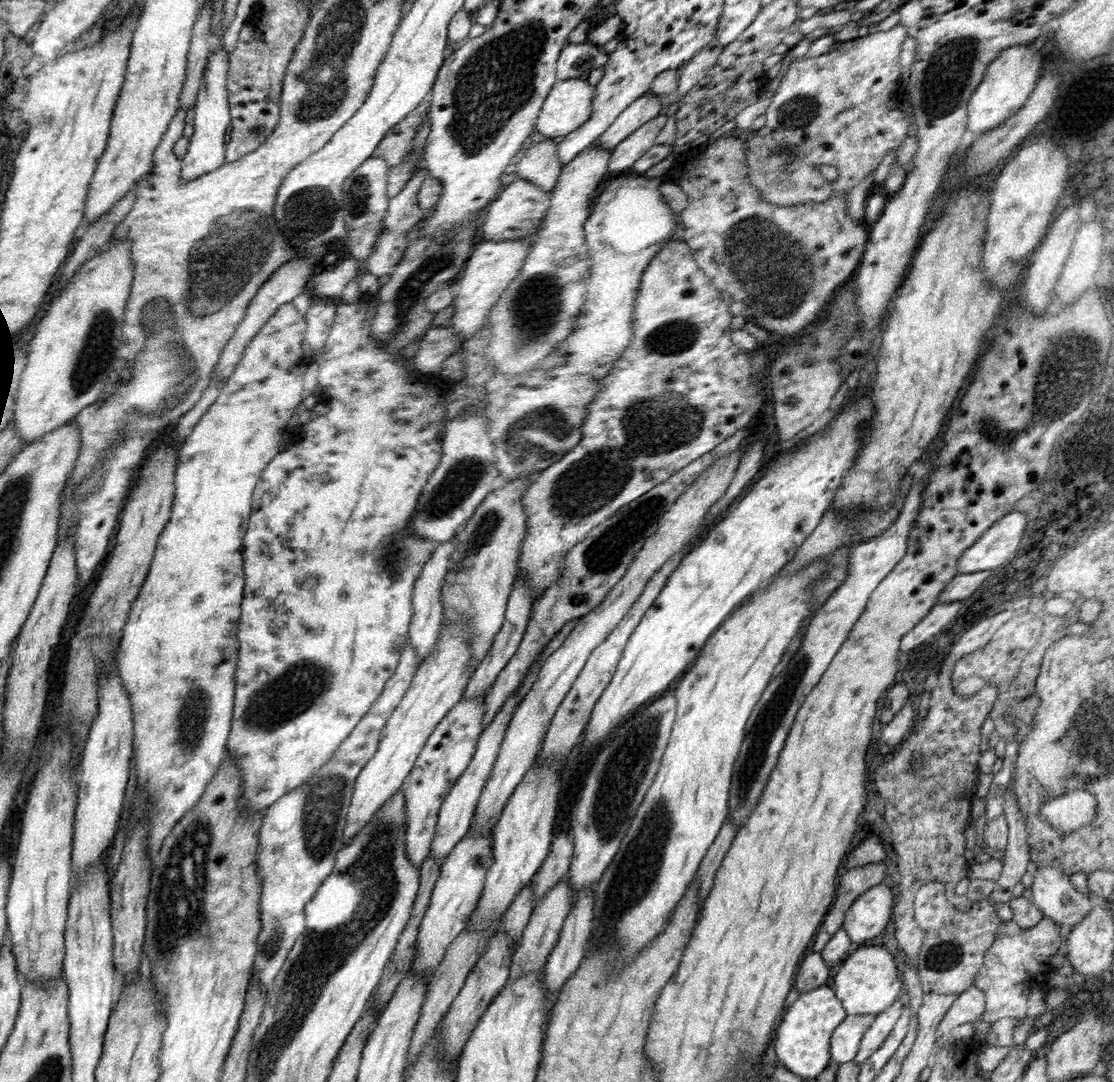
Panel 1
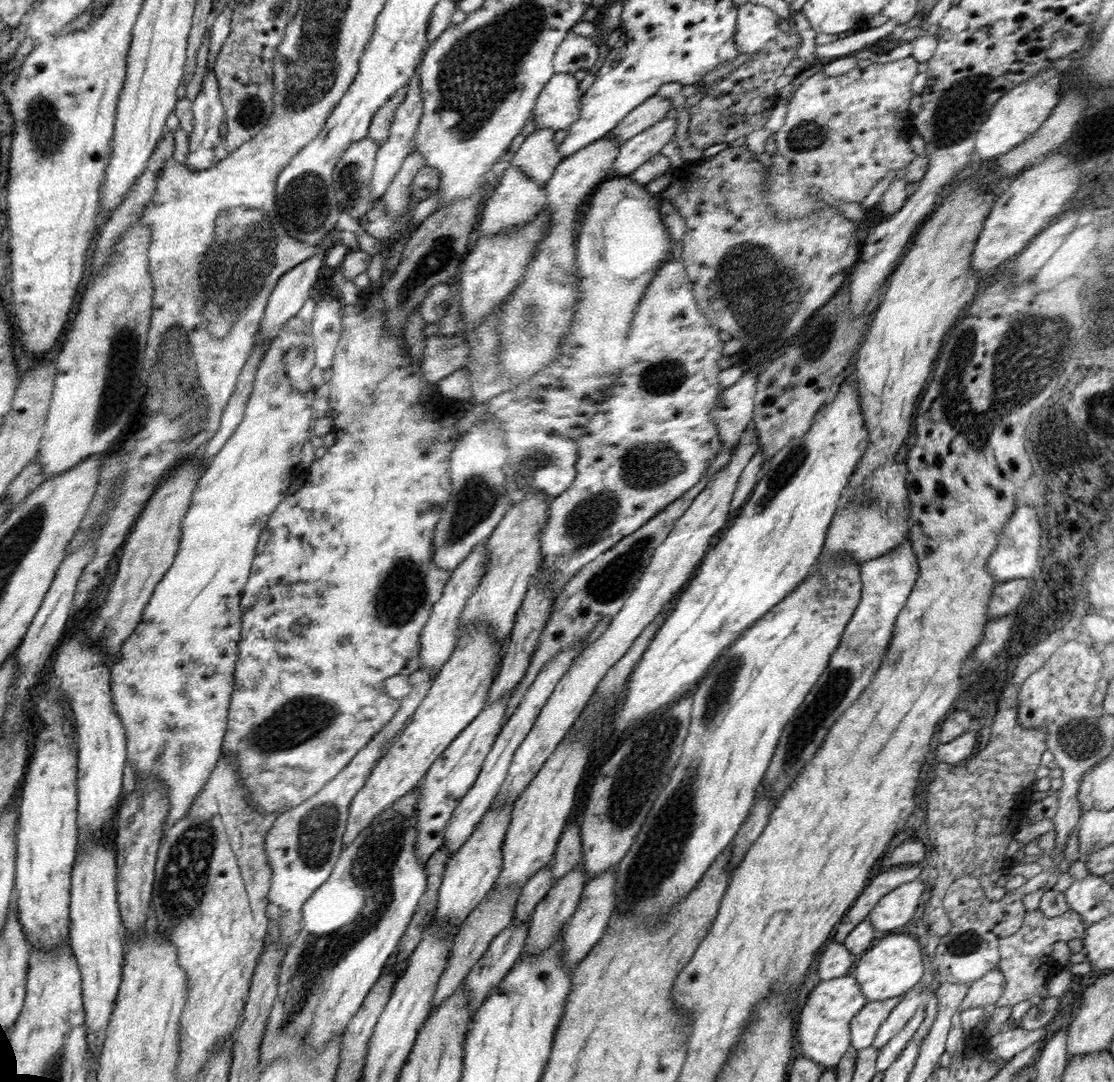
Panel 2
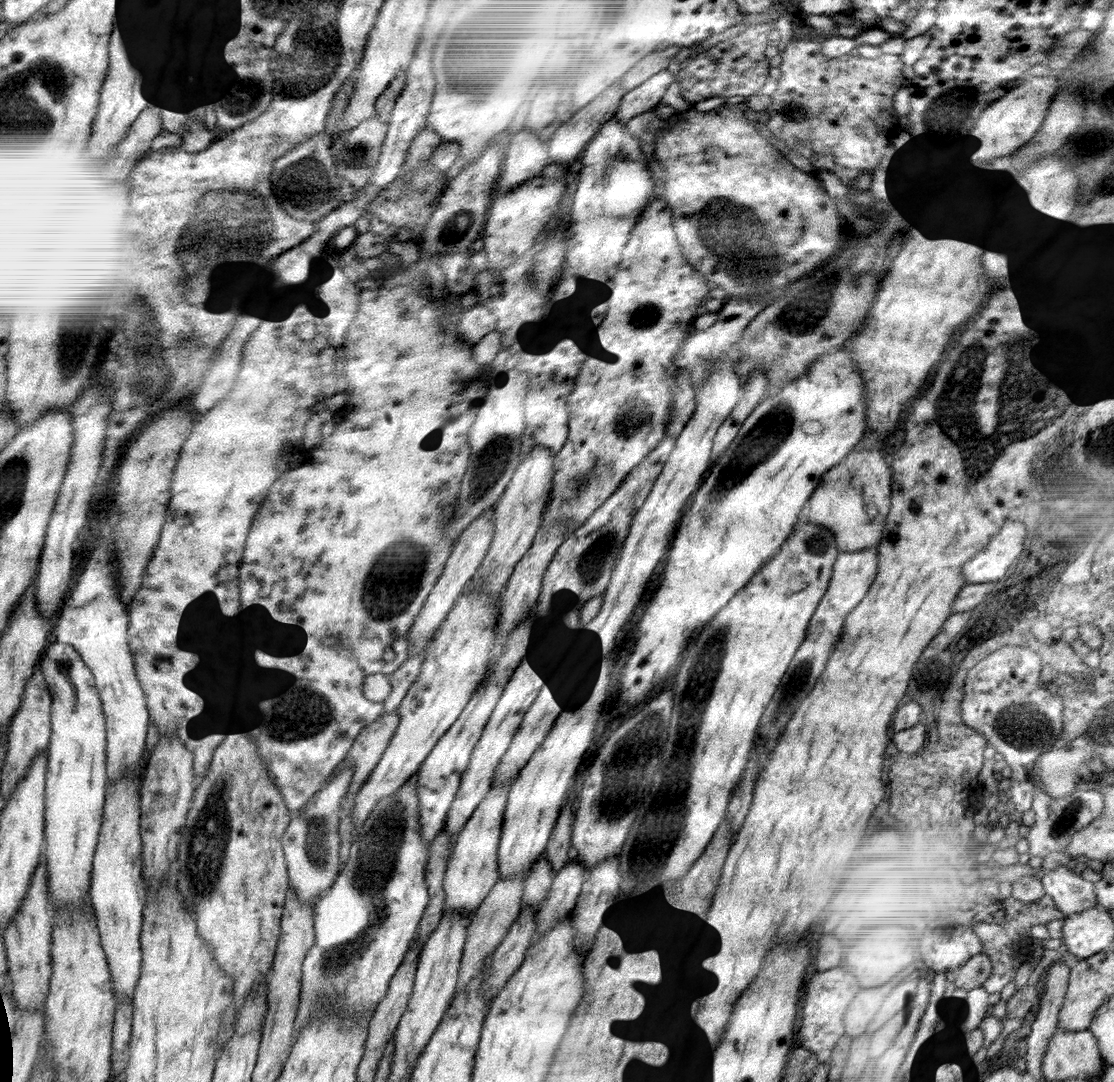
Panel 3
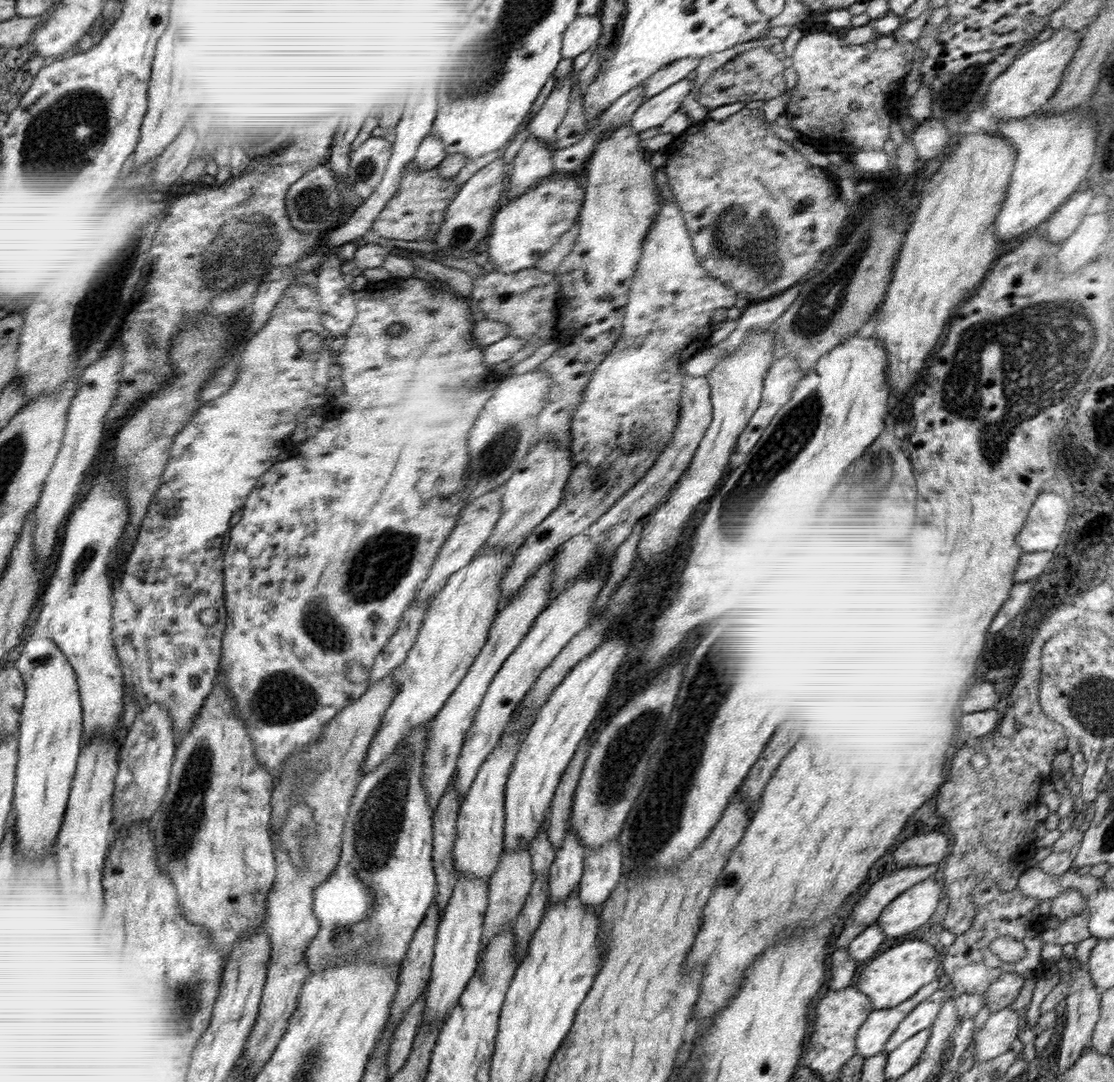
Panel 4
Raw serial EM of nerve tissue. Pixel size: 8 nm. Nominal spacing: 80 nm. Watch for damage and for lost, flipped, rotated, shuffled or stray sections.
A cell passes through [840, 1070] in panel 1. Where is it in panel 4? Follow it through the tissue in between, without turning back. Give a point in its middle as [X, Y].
[873, 1077]

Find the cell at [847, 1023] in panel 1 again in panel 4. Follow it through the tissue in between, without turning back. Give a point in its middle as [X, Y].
[874, 1036]

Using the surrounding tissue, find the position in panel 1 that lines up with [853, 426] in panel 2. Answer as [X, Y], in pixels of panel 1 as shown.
[873, 415]

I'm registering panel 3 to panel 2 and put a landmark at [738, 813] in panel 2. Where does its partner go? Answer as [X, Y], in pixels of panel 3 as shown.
[721, 812]

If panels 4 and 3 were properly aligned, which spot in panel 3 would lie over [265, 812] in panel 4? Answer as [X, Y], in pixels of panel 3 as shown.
[283, 825]

